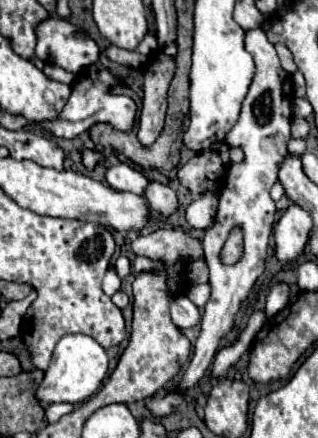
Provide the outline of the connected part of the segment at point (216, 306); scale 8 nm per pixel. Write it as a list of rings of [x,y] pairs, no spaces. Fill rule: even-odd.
[[[251,29],[245,35],[245,49],[253,55],[257,71],[253,77],[253,83],[249,87],[249,93],[243,101],[241,117],[237,125],[229,131],[225,137],[225,143],[231,147],[241,147],[245,153],[245,161],[231,165],[225,185],[219,193],[219,205],[213,225],[205,231],[203,249],[205,249],[205,261],[209,267],[209,285],[211,285],[211,299],[205,305],[205,313],[201,317],[201,333],[195,341],[195,355],[185,369],[185,375],[181,383],[169,391],[165,397],[151,397],[145,401],[147,411],[155,419],[163,419],[171,415],[179,403],[183,401],[183,393],[191,389],[207,371],[211,365],[219,341],[233,329],[235,315],[241,307],[241,303],[251,293],[253,285],[265,271],[265,257],[267,257],[267,245],[271,237],[271,227],[275,221],[275,201],[269,195],[269,189],[277,181],[277,171],[283,159],[287,157],[287,143],[291,137],[291,95],[289,95],[289,75],[279,65],[279,57],[275,53],[275,47],[267,41],[267,35],[261,29]],[[233,225],[241,225],[243,237],[245,237],[245,251],[239,263],[235,265],[223,265],[219,261],[221,245],[225,243],[225,237],[229,235],[229,229]]]

